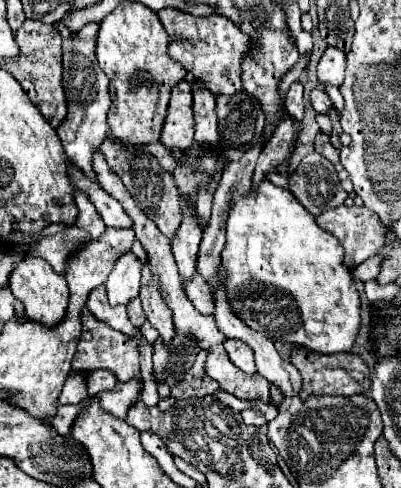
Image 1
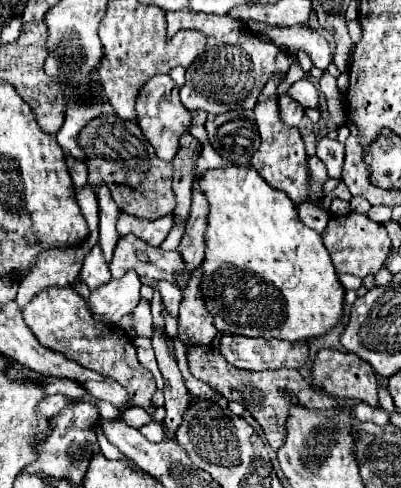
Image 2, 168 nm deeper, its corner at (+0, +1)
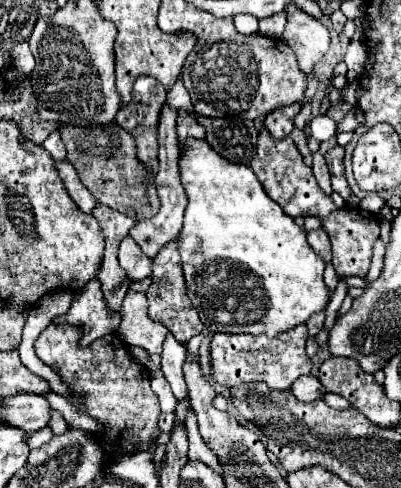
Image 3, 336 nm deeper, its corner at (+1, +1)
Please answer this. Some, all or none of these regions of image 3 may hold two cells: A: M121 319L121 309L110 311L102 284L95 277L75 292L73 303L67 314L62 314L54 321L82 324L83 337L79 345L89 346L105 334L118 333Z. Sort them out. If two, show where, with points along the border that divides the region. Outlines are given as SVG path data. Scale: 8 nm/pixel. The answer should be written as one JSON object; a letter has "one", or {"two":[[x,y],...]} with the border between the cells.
{"A":"one"}

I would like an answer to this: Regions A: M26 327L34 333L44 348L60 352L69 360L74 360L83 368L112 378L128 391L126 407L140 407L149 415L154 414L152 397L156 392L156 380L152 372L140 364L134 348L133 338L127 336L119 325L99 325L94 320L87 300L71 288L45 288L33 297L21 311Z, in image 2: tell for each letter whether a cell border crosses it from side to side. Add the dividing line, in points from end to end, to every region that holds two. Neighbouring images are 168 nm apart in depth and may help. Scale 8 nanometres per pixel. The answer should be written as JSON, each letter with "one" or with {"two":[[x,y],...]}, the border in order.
{"A":"one"}

